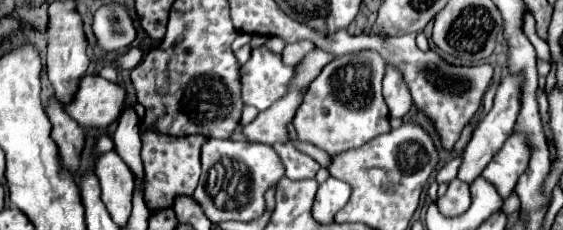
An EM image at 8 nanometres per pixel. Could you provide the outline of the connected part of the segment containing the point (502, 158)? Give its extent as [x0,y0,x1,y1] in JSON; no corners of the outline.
[480,132,530,200]

